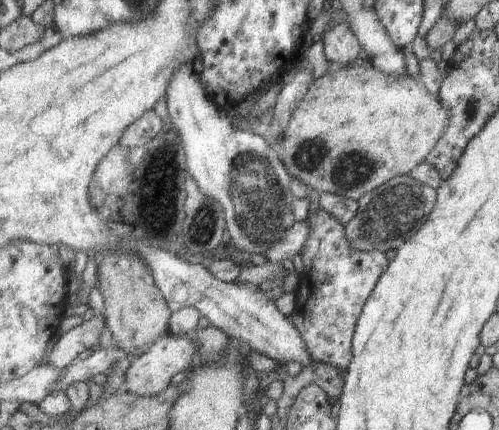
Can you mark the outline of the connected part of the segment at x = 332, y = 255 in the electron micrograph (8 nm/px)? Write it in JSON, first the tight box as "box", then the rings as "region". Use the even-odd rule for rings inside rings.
{"box":[291,207,390,370],"region":[[[322,207],[308,211],[305,222],[309,224],[309,238],[300,252],[304,270],[299,274],[291,320],[316,362],[331,363],[347,370],[353,358],[357,323],[390,261],[384,252],[353,248],[345,235],[345,225]]]}

